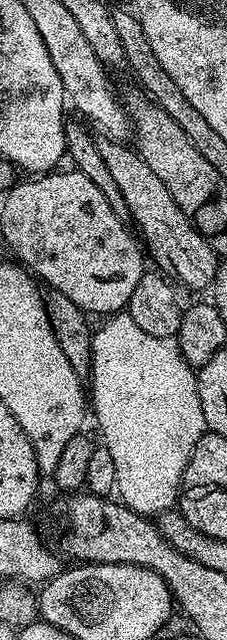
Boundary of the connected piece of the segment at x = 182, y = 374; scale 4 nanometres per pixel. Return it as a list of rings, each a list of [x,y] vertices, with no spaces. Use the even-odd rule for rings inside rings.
[[[128,312],[112,314],[102,321],[105,322],[97,325],[92,334],[91,413],[97,416],[103,447],[111,451],[111,460],[115,462],[116,496],[122,505],[136,513],[168,513],[181,496],[181,480],[187,471],[191,451],[195,451],[195,443],[199,443],[207,431],[194,366],[183,359],[183,351],[179,351],[174,338],[147,335],[147,331],[135,327],[135,319],[131,319]]]

